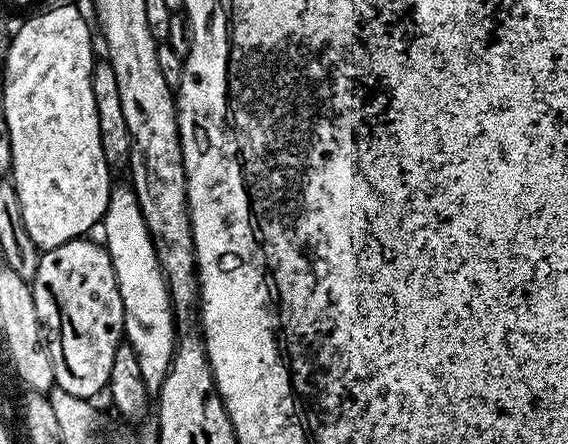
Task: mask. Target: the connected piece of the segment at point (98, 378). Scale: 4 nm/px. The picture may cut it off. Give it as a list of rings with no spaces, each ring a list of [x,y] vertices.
[[[92,239],[67,241],[53,249],[43,250],[38,271],[30,284],[34,295],[34,311],[38,311],[44,344],[54,371],[54,385],[75,397],[92,399],[95,393],[105,392],[110,379],[110,367],[114,367],[114,351],[118,351],[124,337],[124,308],[114,263],[107,248],[88,240]]]

